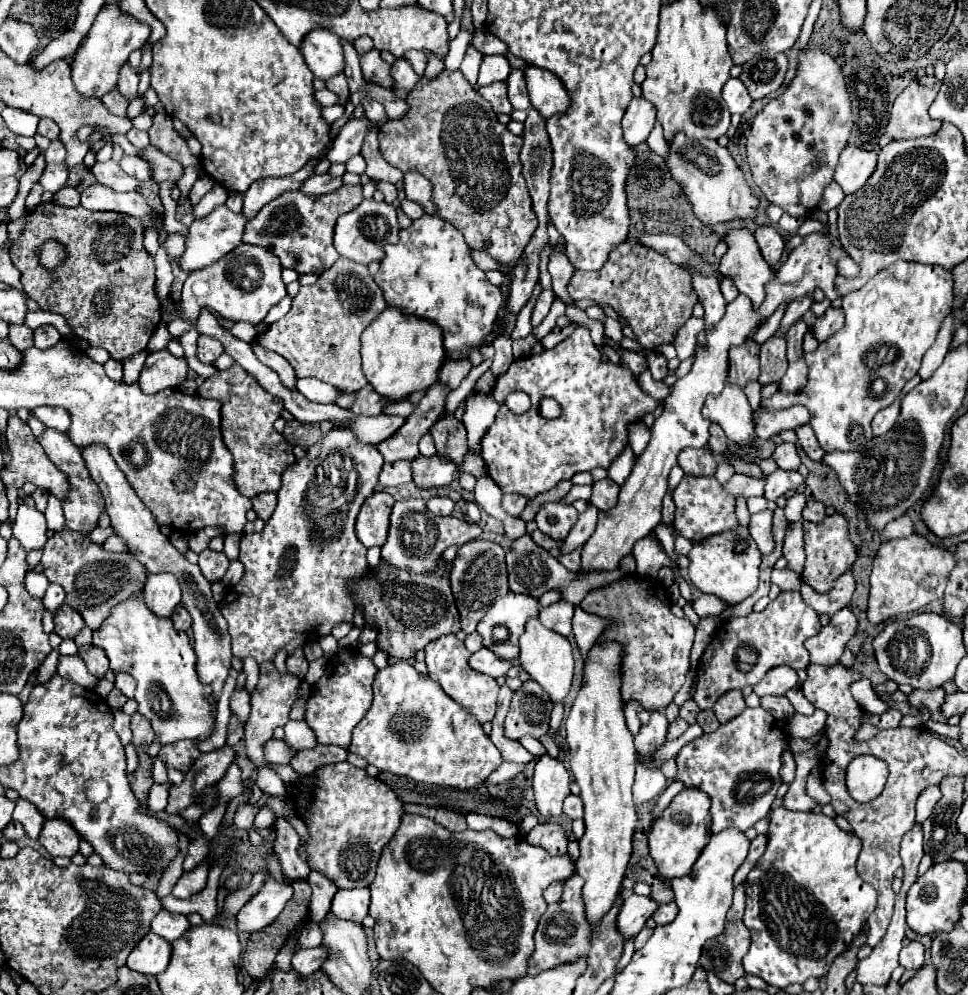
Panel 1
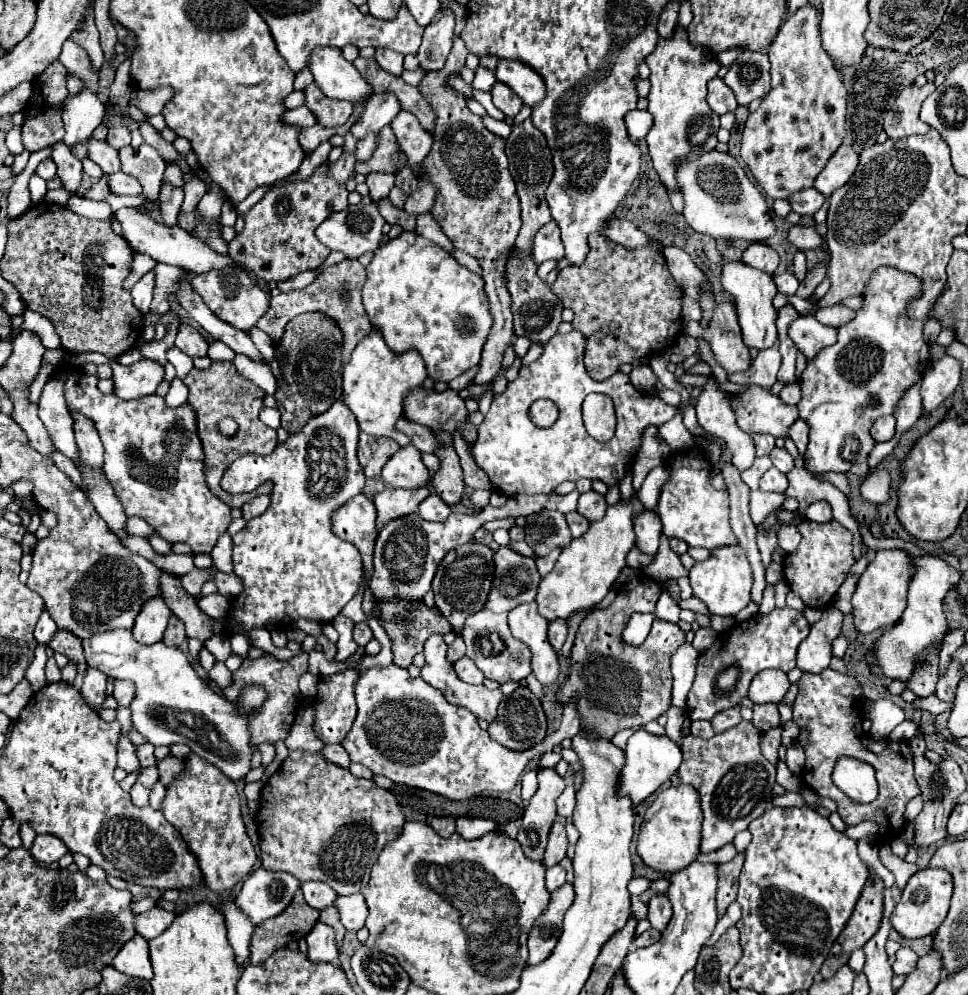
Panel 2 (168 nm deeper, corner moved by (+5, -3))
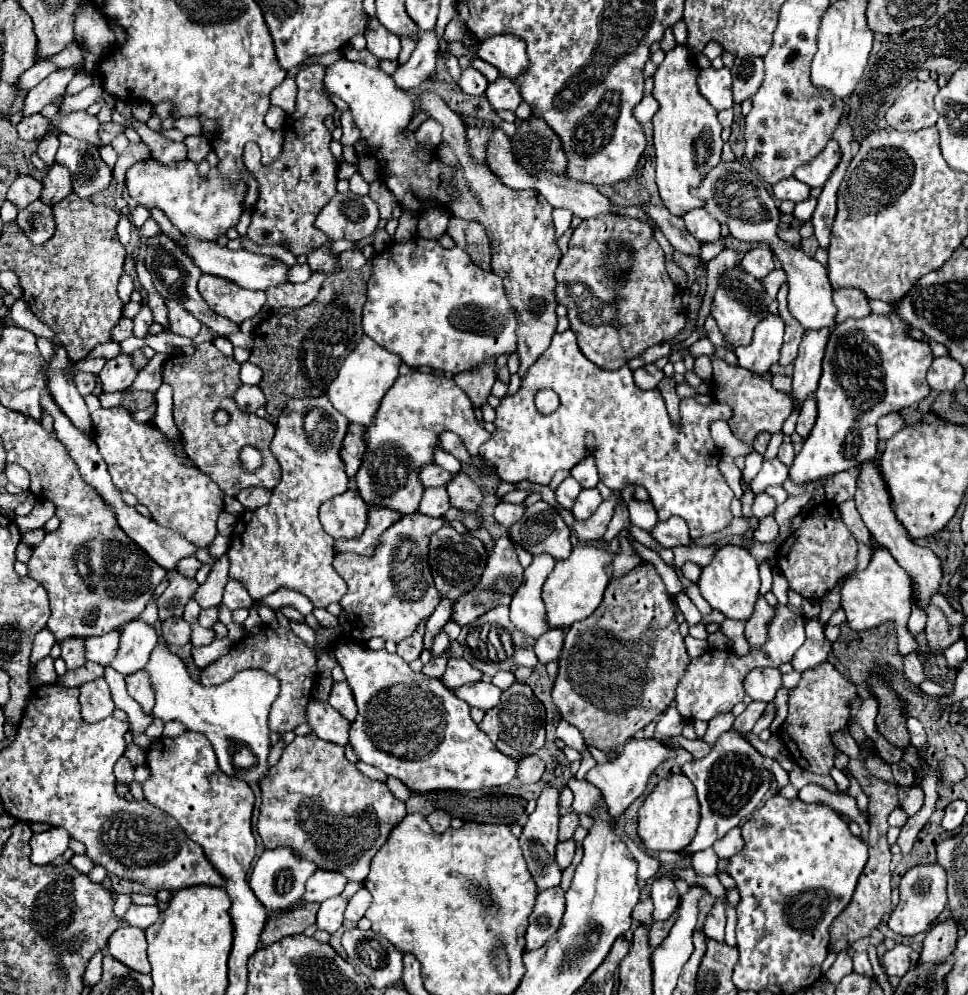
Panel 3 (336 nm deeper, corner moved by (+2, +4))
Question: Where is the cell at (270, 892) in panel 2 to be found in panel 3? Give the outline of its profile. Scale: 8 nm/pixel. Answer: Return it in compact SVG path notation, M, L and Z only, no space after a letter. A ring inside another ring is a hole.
M277 848L277 850L265 850L253 872L251 872L251 880L249 886L253 890L253 894L257 896L257 900L265 906L265 910L277 912L277 910L285 910L291 904L295 904L303 894L305 894L305 882L309 880L309 876L313 874L313 864L309 864L307 860L301 860L301 856L297 856L293 850L289 848Z

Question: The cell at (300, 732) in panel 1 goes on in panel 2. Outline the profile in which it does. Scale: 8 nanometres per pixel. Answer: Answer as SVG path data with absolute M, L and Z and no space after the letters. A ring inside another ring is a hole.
M280 740L275 743L276 755L274 760L266 767L261 780L266 784L268 779L276 772L282 761L288 756L288 749L285 745L285 740Z

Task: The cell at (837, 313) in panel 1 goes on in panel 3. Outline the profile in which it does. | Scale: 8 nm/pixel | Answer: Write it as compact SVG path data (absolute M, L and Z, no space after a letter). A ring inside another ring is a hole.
M831 328L805 330L803 334L799 354L795 358L793 390L791 390L791 396L795 396L799 402L809 398L811 392L817 390L819 376L821 376L821 360L823 360L829 334L831 334Z

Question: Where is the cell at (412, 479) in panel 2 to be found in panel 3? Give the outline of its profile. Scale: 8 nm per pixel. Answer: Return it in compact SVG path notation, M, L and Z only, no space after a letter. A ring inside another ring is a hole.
M425 464L419 472L419 480L425 488L429 486L445 486L451 480L451 474L445 472L441 466L437 464Z

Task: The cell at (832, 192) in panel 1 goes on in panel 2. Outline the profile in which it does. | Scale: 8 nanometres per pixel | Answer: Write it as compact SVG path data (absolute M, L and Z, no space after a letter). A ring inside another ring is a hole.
M810 187L806 191L798 191L798 193L790 195L788 203L790 203L792 211L796 211L800 215L814 215L822 207L824 199L826 199L824 195L820 195L814 187Z

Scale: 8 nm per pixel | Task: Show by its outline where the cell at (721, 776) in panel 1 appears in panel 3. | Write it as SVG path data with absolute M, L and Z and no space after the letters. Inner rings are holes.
M729 730L711 746L711 752L701 760L687 762L681 770L695 784L697 798L701 804L699 830L685 852L699 852L713 846L715 840L723 838L731 828L745 822L763 802L771 790L771 772L765 768L765 758L757 752L745 734Z

